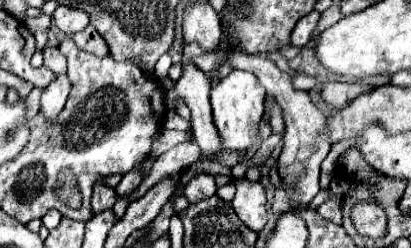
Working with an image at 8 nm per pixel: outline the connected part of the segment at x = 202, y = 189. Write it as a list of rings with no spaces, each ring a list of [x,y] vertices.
[[[197,174],[193,180],[181,186],[181,194],[189,200],[189,204],[197,204],[217,192],[215,178],[211,174]]]

